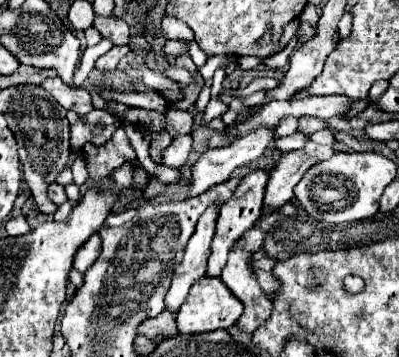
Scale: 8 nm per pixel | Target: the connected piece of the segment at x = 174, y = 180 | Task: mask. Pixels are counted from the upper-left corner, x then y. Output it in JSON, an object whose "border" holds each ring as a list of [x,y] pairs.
{"border":[[[148,152],[140,154],[140,156],[138,156],[138,160],[140,160],[140,162],[144,162],[142,166],[150,172],[152,180],[160,180],[160,182],[164,182],[164,184],[178,184],[178,182],[182,182],[182,174],[180,174],[178,170],[174,170],[174,168],[160,168],[160,166],[156,166],[156,164],[150,160]]]}

